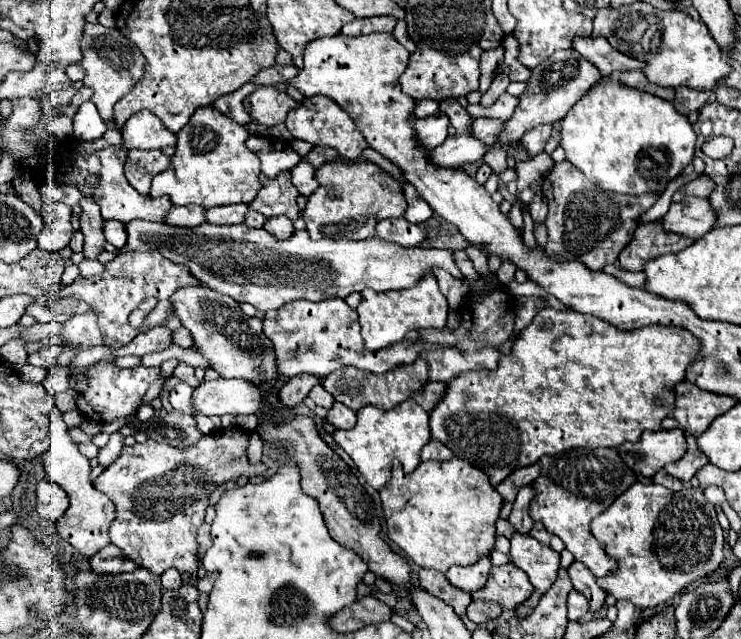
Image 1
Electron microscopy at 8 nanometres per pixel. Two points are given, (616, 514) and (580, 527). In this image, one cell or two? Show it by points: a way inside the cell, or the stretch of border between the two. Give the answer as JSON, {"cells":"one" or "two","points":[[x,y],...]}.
{"cells":"two","points":[[599,542],[592,534],[590,528],[591,521],[602,514],[602,512],[605,512],[612,505],[612,502],[615,502],[616,498],[621,496]]}

